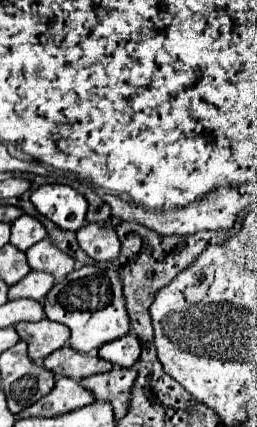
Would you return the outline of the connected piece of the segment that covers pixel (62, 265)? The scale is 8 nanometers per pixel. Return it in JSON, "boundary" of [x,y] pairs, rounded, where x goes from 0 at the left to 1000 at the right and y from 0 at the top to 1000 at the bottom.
{"boundary":[[[187,557],[156,562],[125,581],[101,585],[101,604],[125,632],[163,632],[202,642],[218,656],[241,656],[257,642],[288,632],[288,609],[226,585]]]}

